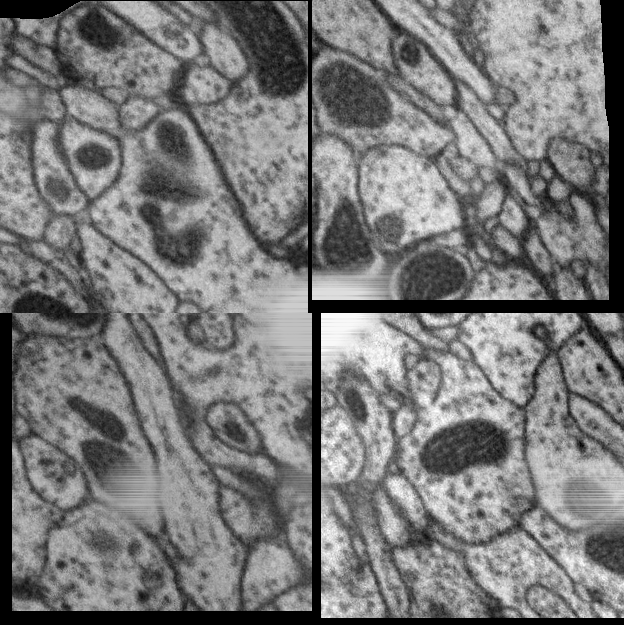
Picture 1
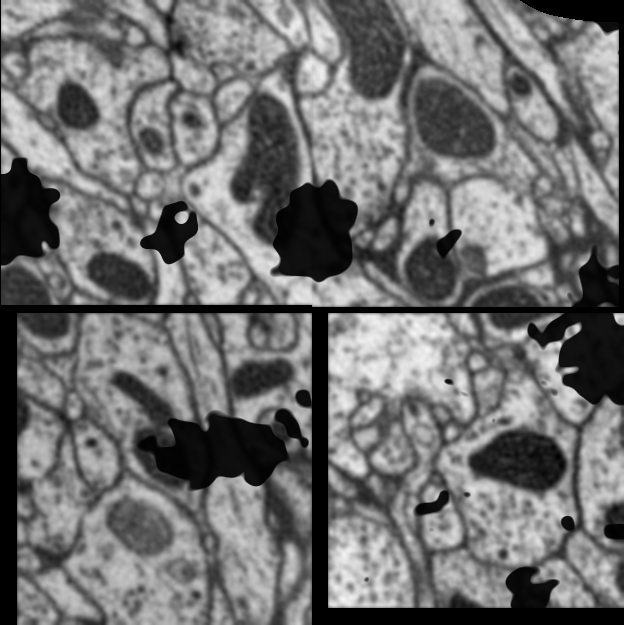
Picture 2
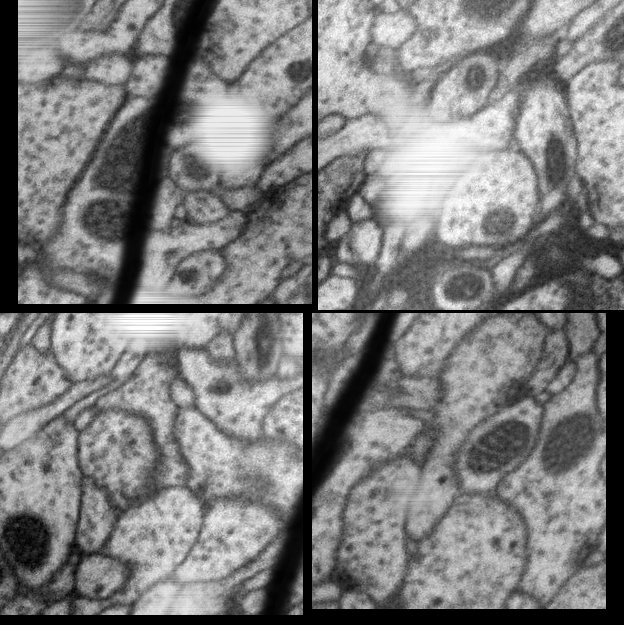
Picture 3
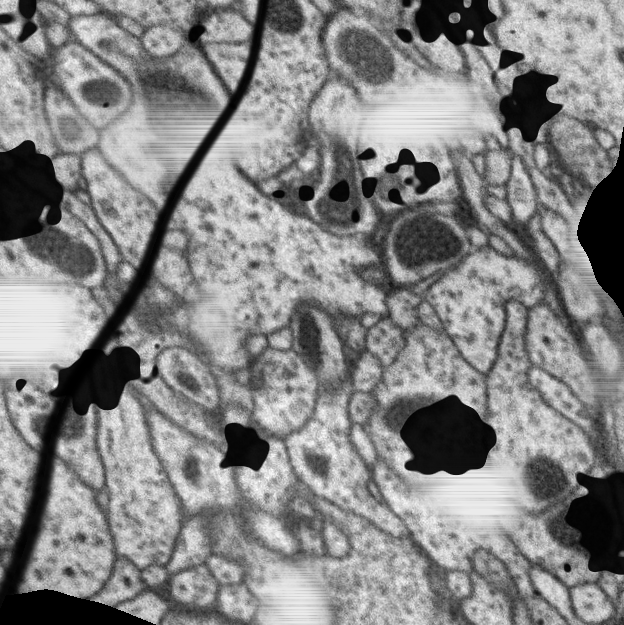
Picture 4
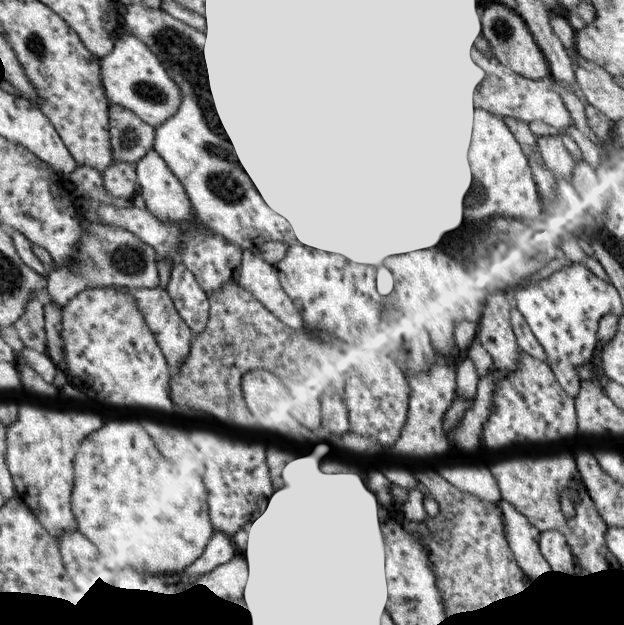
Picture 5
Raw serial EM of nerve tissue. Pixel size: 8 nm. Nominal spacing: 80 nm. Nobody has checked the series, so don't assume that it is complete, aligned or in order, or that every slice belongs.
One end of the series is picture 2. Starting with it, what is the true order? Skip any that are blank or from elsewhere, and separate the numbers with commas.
2, 1, 4, 5, 3

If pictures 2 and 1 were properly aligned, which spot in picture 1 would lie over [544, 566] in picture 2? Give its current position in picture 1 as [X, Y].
[508, 546]

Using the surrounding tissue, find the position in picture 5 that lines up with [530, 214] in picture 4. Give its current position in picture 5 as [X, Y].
[619, 219]

